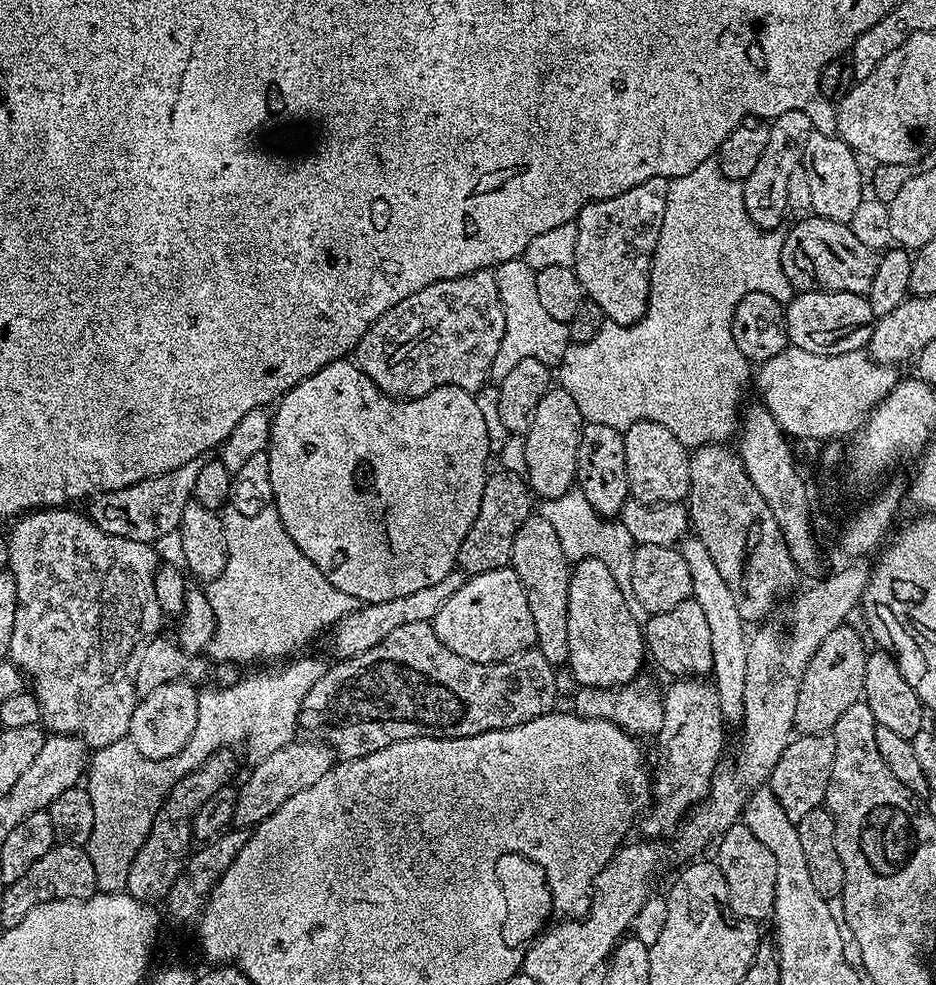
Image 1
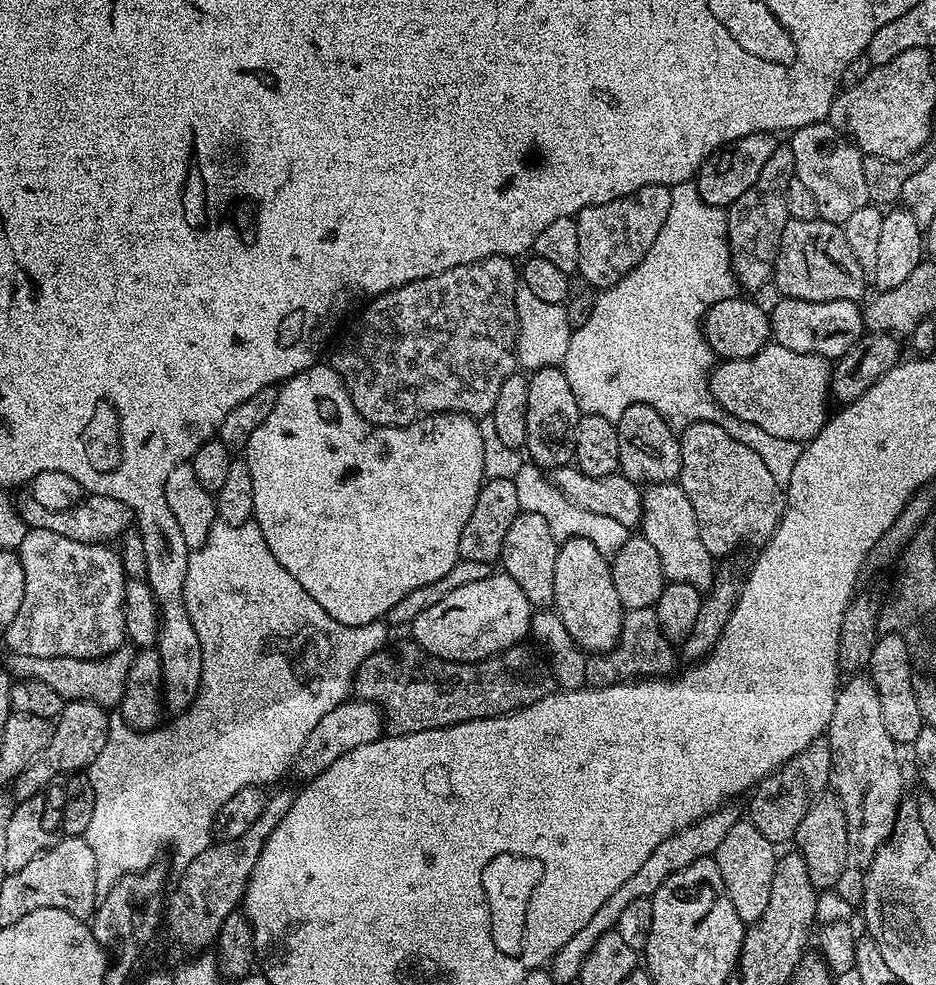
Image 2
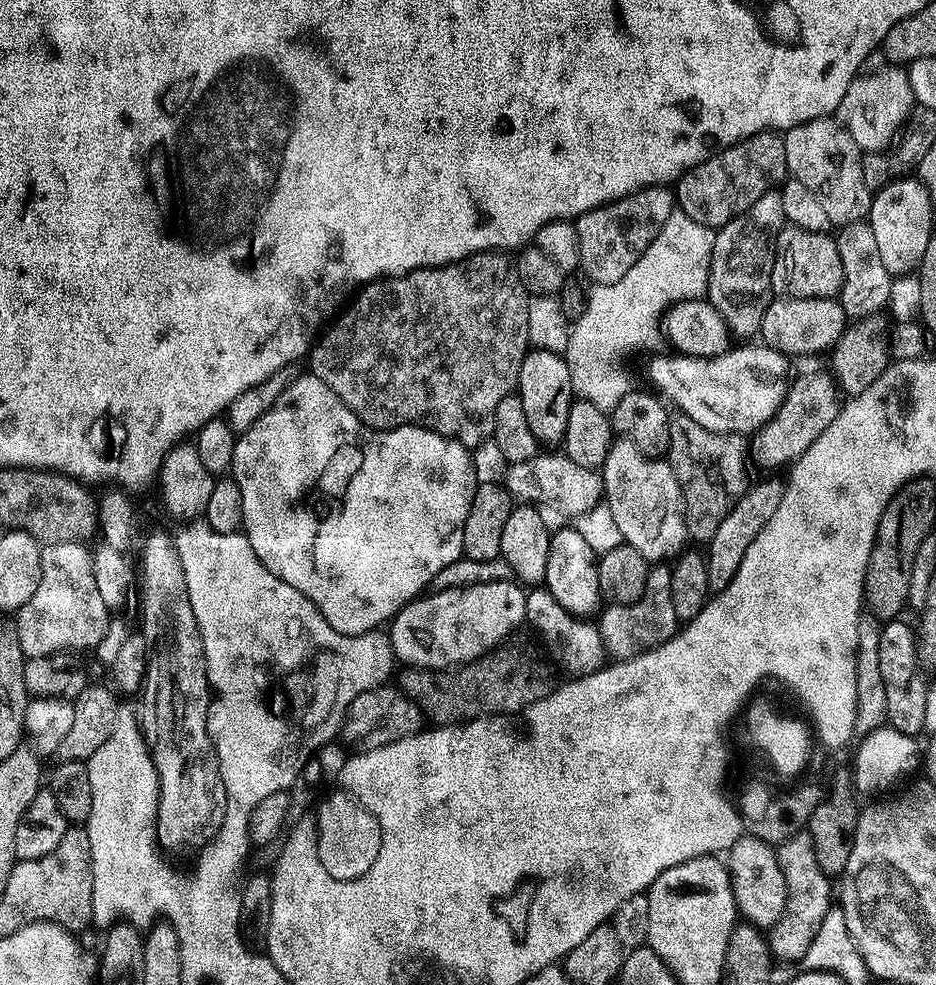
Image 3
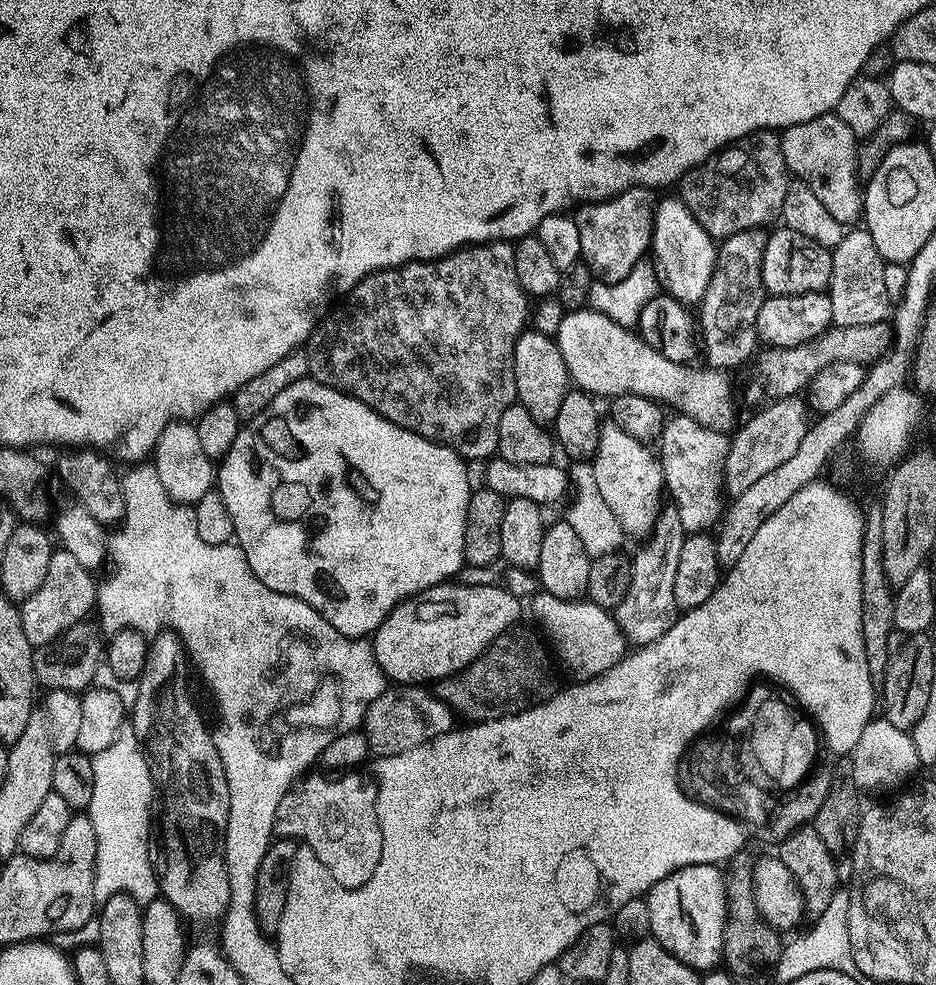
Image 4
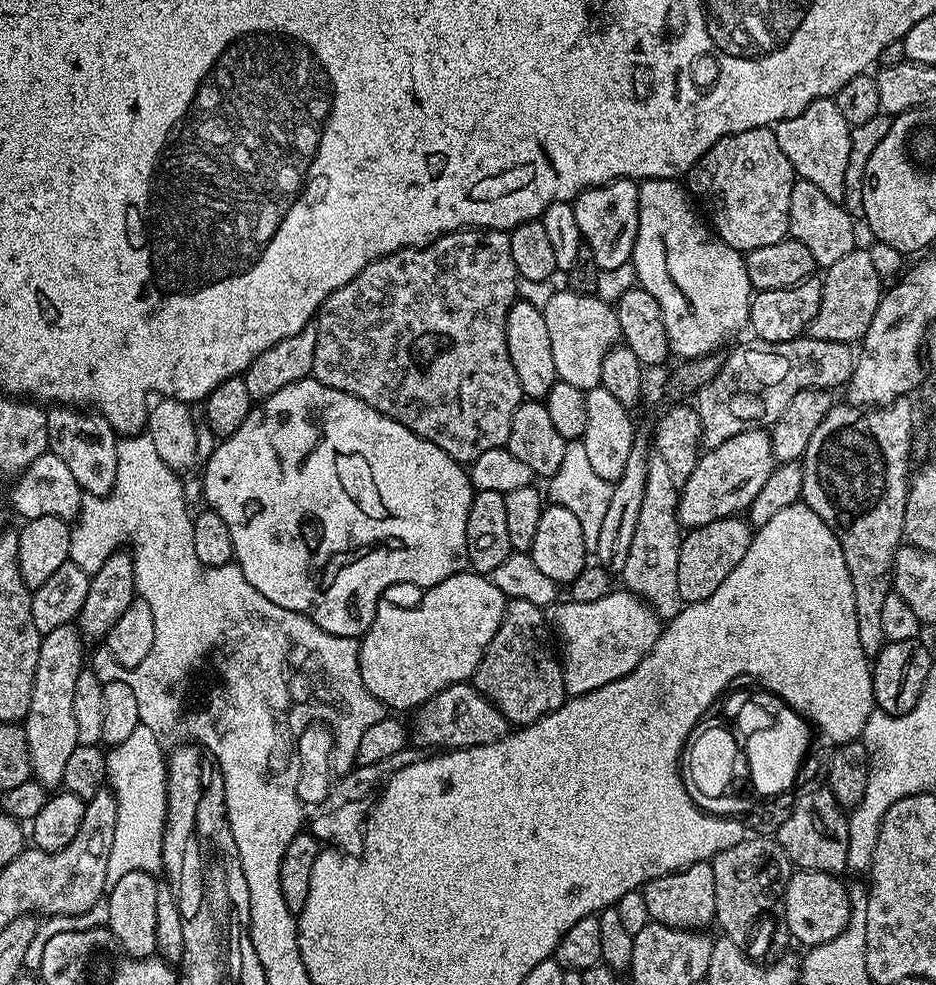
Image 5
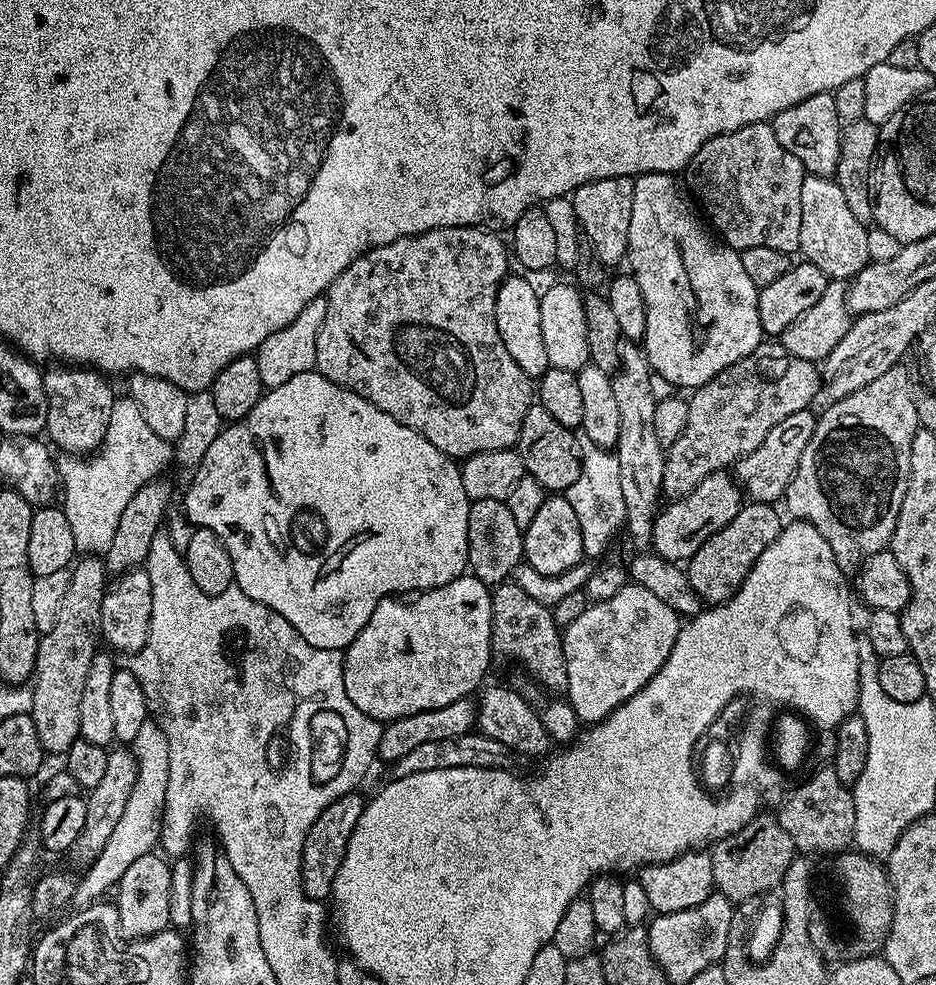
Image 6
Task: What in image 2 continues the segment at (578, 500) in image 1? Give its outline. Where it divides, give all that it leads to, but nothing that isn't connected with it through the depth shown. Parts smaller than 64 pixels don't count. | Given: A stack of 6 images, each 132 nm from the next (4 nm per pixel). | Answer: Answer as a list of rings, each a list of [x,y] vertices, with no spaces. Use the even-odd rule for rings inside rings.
[[[524,462],[524,465],[514,473],[511,479],[514,482],[514,490],[518,490],[520,510],[542,514],[542,518],[546,518],[546,522],[550,522],[554,526],[558,525],[559,531],[561,533],[564,531],[565,537],[586,538],[586,542],[594,542],[594,546],[598,546],[601,554],[609,558],[615,556],[618,550],[622,550],[622,546],[628,541],[630,530],[626,526],[622,526],[622,522],[616,521],[615,518],[606,518],[602,514],[590,514],[590,510],[582,510],[572,504],[554,487],[549,477],[531,463]]]

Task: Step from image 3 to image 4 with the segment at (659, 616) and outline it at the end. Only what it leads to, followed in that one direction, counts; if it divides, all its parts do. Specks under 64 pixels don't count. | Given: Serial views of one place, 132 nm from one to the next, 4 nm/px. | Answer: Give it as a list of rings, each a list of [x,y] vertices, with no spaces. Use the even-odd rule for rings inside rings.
[[[668,502],[660,509],[660,516],[652,527],[651,536],[643,541],[644,544],[637,550],[636,556],[631,557],[630,590],[622,602],[614,609],[616,625],[622,630],[625,641],[629,645],[639,646],[649,644],[670,626],[674,626],[678,609],[674,602],[674,577],[678,571],[678,554],[682,550],[685,538],[682,518],[678,518],[676,505]]]

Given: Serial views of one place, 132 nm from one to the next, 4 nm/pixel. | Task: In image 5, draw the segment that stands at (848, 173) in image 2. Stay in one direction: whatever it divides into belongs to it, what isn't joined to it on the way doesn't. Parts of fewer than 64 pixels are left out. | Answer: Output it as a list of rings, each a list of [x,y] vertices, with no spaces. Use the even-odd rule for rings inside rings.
[[[821,98],[812,100],[806,110],[797,116],[779,121],[774,128],[778,138],[778,146],[782,146],[782,154],[790,158],[790,166],[799,179],[814,182],[826,198],[837,202],[843,201],[846,191],[846,168],[850,166],[850,138],[852,128],[842,118],[842,110],[838,110],[835,99]]]

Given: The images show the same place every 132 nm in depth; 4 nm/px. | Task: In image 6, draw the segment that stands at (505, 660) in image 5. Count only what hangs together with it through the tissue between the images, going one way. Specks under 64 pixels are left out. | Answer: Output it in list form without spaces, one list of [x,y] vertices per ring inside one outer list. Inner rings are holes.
[[[505,582],[492,592],[492,650],[497,657],[505,656],[508,660],[517,660],[542,687],[550,694],[560,694],[568,687],[566,678],[566,658],[562,632],[552,617],[552,608],[535,601],[522,590],[522,586]]]

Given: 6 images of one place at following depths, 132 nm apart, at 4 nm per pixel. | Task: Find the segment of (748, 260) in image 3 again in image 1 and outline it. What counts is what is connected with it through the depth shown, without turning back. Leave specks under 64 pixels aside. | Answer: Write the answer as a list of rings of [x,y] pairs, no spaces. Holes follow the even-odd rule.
[[[786,110],[786,114],[775,117],[768,124],[768,129],[770,142],[766,142],[766,150],[762,150],[762,158],[758,158],[750,178],[742,182],[748,217],[761,230],[778,227],[784,220],[784,212],[789,211],[786,189],[790,182],[790,174],[805,163],[806,142],[814,131],[811,116],[802,110]]]

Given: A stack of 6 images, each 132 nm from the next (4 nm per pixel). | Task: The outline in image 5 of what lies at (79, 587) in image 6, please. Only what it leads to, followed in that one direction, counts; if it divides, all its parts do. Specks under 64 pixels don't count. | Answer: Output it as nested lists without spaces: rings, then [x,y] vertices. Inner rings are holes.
[[[63,624],[54,630],[43,633],[38,650],[38,670],[34,674],[34,690],[30,694],[30,710],[22,721],[28,747],[28,765],[32,767],[32,776],[47,790],[56,790],[64,783],[66,761],[76,749],[78,728],[74,726],[74,682],[78,682],[78,674],[85,667],[82,652],[82,637],[79,629],[72,624]]]

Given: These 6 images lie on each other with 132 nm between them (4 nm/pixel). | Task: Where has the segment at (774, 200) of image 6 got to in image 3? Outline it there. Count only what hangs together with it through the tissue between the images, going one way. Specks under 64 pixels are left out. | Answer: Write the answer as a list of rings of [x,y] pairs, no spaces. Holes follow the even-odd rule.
[[[769,130],[713,152],[710,158],[680,176],[674,195],[679,211],[694,218],[694,222],[702,222],[702,226],[718,230],[735,216],[749,212],[754,202],[775,185],[775,180],[783,181],[788,175],[784,137],[779,131]]]

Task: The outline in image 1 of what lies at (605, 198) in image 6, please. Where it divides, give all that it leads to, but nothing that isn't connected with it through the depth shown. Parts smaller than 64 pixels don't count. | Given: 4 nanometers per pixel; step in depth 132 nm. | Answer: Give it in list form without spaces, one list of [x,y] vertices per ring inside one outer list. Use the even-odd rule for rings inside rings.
[[[655,176],[614,198],[596,200],[593,204],[586,205],[574,221],[578,226],[578,254],[574,265],[578,282],[584,284],[585,297],[593,300],[613,324],[636,324],[646,314],[652,255],[656,249],[658,234],[662,230],[662,218],[666,214],[667,193],[668,180]]]

